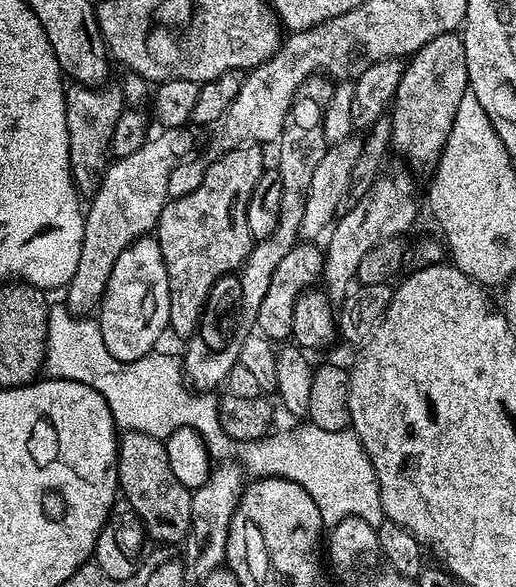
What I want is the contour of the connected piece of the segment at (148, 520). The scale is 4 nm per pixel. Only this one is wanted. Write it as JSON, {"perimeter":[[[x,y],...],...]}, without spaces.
{"perimeter":[[[125,431],[120,434],[117,442],[117,484],[120,496],[127,503],[131,503],[131,507],[135,507],[135,516],[140,519],[142,530],[148,536],[150,533],[155,539],[154,542],[162,546],[176,546],[184,542],[193,522],[193,495],[186,485],[179,483],[175,471],[171,471],[171,459],[167,455],[162,438],[143,435],[143,431]]]}

